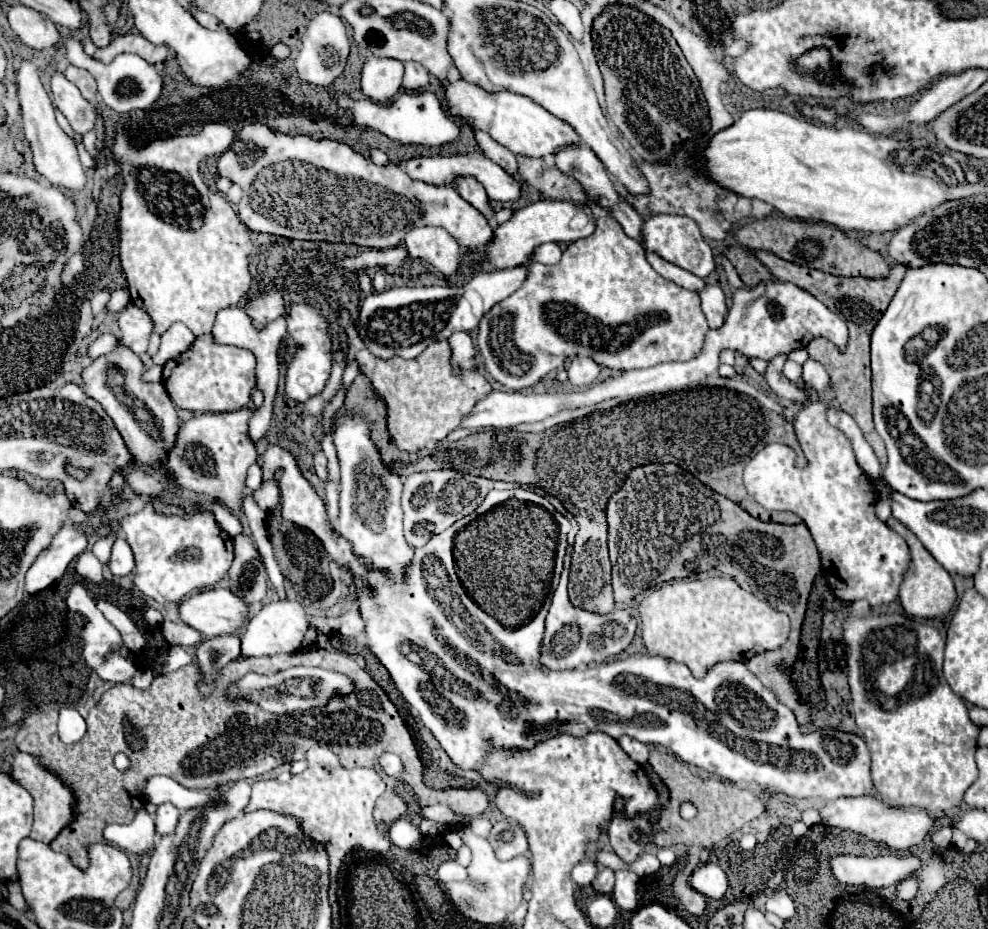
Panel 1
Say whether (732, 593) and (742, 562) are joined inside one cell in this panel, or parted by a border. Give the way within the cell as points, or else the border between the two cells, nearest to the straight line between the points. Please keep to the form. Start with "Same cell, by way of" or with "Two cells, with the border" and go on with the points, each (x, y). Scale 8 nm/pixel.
Two cells, with the border (714, 573), (732, 577), (742, 588), (752, 592), (754, 596), (765, 600), (774, 610), (779, 610), (783, 613)

